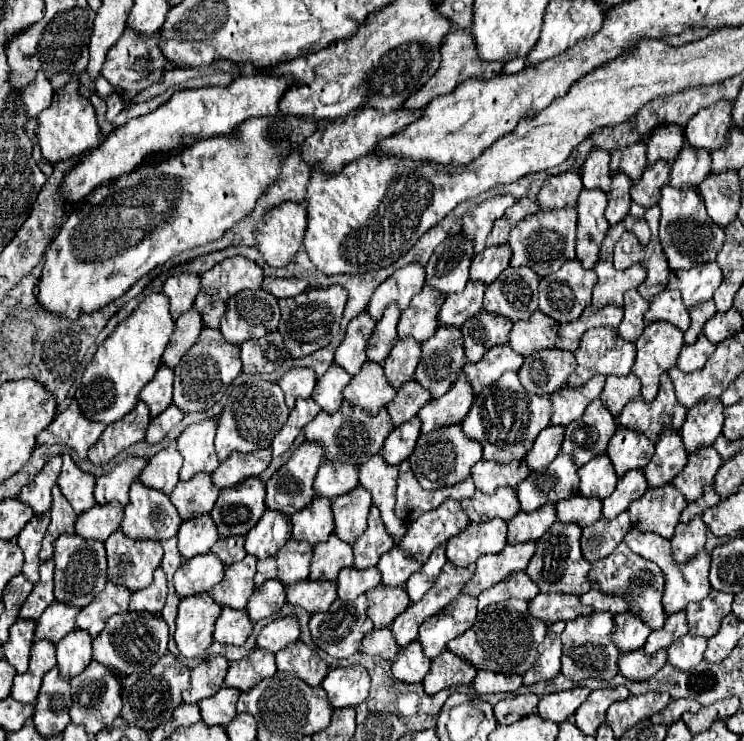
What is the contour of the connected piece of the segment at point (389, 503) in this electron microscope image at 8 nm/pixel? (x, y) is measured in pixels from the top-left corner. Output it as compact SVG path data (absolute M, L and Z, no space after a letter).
M375 454L371 460L359 466L359 484L371 492L373 504L381 510L381 520L393 534L395 542L405 534L407 526L397 520L395 508L395 484L397 484L397 466L389 466L381 454Z

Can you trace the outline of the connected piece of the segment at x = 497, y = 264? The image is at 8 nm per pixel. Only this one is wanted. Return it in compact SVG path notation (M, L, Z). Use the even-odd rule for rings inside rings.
M507 244L485 248L471 262L471 280L479 280L487 286L493 284L497 276L509 266L509 260L511 260L511 250Z

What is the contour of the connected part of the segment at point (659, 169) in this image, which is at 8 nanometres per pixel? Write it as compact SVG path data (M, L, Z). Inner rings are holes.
M657 162L649 166L641 180L631 186L631 200L643 208L651 208L659 202L661 188L669 184L669 164Z

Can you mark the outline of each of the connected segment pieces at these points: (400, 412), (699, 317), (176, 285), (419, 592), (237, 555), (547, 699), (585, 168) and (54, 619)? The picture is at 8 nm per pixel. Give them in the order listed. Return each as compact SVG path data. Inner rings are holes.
M415 380L401 386L401 390L393 398L393 402L387 404L387 412L393 420L393 426L399 426L399 424L411 420L429 400L431 400L429 392L421 384L417 384ZM421 394L425 394L425 398Z
M707 300L707 302L701 302L697 306L693 306L689 310L691 314L691 326L689 330L685 332L685 344L693 344L697 340L697 336L701 334L705 322L709 320L709 316L713 316L717 310L715 310L715 302L713 300Z
M175 274L167 278L167 282L163 284L163 292L171 302L173 320L177 320L183 312L193 308L199 288L201 284L197 274Z
M439 546L437 550L433 550L431 558L429 558L427 564L421 568L421 572L411 574L411 578L409 578L407 584L405 584L405 590L407 590L409 598L411 598L411 602L419 602L419 600L423 598L423 594L433 586L433 580L435 580L435 576L441 572L441 568L443 568L445 562L447 562L447 558L445 558L445 548Z
M233 536L233 538L219 538L211 552L225 564L233 564L239 562L241 558L245 558L245 550L243 550L243 536Z
M573 688L557 694L545 694L539 702L539 716L555 724L567 722L573 718L575 710L587 700L589 692L589 688Z
M593 148L585 160L585 164L581 166L581 178L583 178L583 186L587 190L603 190L609 192L611 190L611 170L609 170L609 152L601 150L601 148Z
M53 602L49 610L43 612L43 616L37 620L35 640L49 640L57 644L63 636L75 630L75 616L79 614L79 608L73 608L69 604Z

